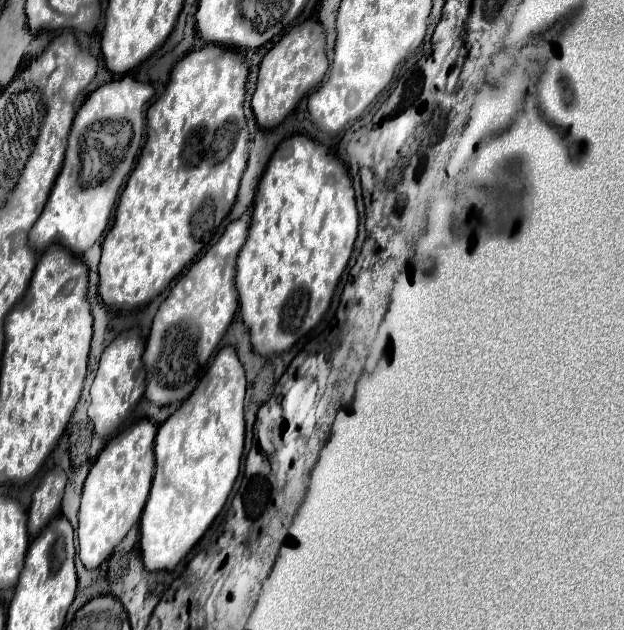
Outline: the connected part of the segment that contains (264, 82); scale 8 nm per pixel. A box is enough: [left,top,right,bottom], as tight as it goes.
[252,20,328,128]

